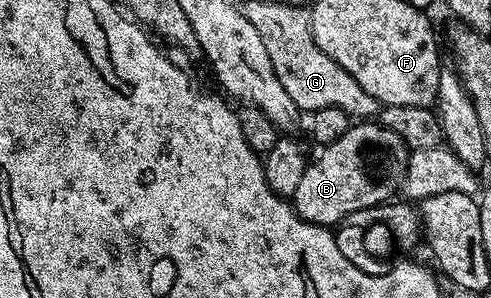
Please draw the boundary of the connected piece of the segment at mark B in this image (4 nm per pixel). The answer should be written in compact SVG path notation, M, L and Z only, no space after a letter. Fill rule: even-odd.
M378 121L355 122L338 141L325 144L321 151L322 156L315 163L314 160L307 162L304 178L296 189L292 206L304 221L328 228L341 224L345 215L351 215L360 209L389 204L395 198L393 195L399 194L411 153L403 139L396 137L392 129L382 126Z

